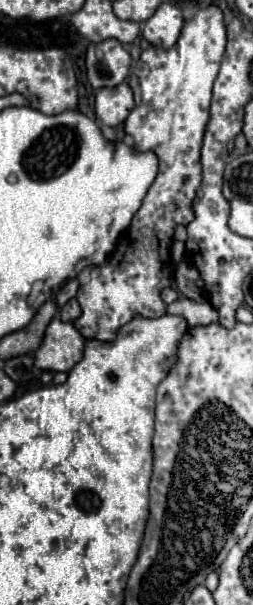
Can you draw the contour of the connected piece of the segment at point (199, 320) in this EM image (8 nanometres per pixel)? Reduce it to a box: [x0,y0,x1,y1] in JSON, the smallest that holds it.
[168,299,218,327]

